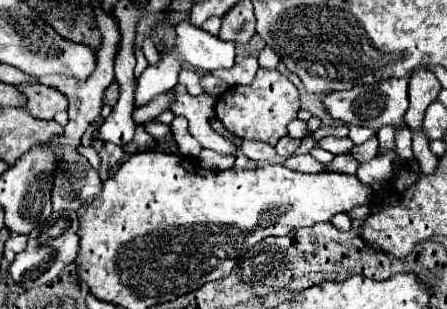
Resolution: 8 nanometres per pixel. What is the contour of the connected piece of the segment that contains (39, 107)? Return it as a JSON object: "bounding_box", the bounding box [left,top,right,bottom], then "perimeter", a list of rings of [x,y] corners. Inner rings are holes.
{"bounding_box":[17,81,67,119],"perimeter":[[[27,81],[17,85],[17,89],[25,97],[25,109],[35,119],[51,119],[55,113],[67,111],[67,99],[63,99],[63,95],[51,87],[39,85],[37,81]]]}

